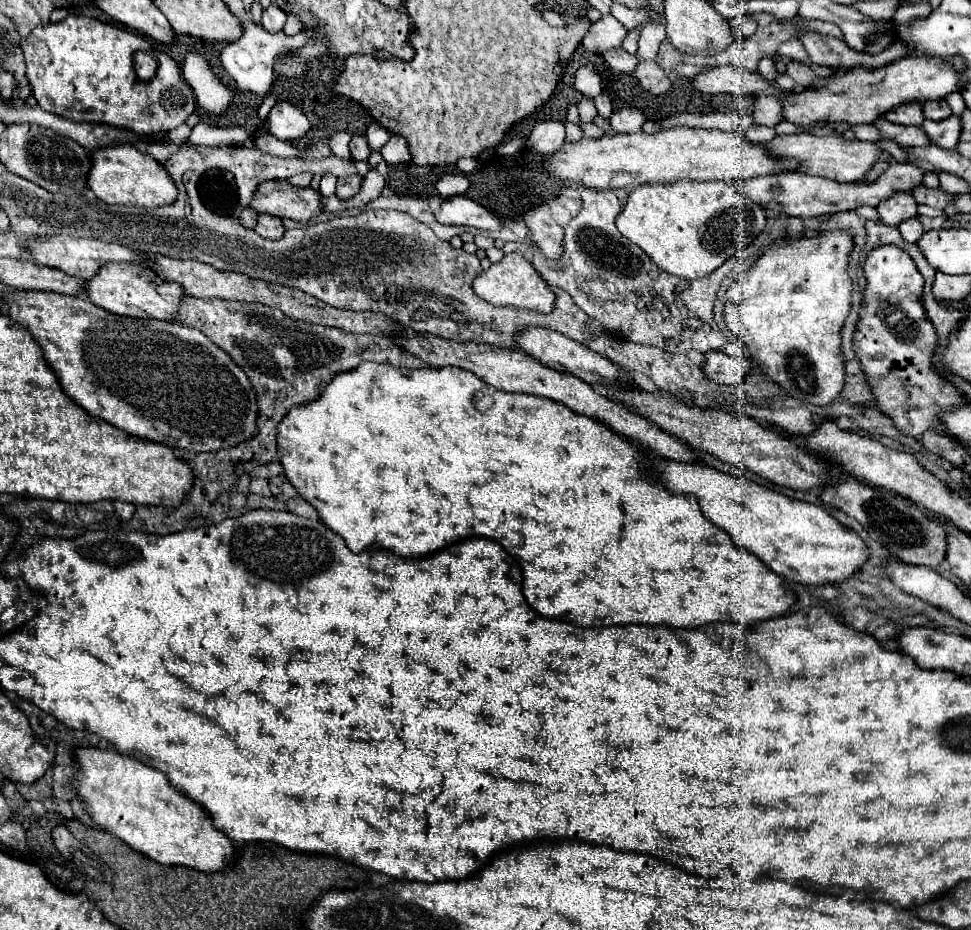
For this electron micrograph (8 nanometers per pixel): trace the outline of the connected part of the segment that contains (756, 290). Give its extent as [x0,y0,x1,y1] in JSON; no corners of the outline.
[724,231,854,405]

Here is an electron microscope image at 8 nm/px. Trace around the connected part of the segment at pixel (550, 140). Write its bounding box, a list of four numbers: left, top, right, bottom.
[526,121,564,155]

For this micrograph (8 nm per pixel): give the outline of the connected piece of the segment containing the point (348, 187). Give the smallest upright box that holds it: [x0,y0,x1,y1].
[336,175,362,201]

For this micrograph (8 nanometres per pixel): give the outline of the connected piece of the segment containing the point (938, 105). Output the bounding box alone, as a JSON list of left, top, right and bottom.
[922,101,952,121]

